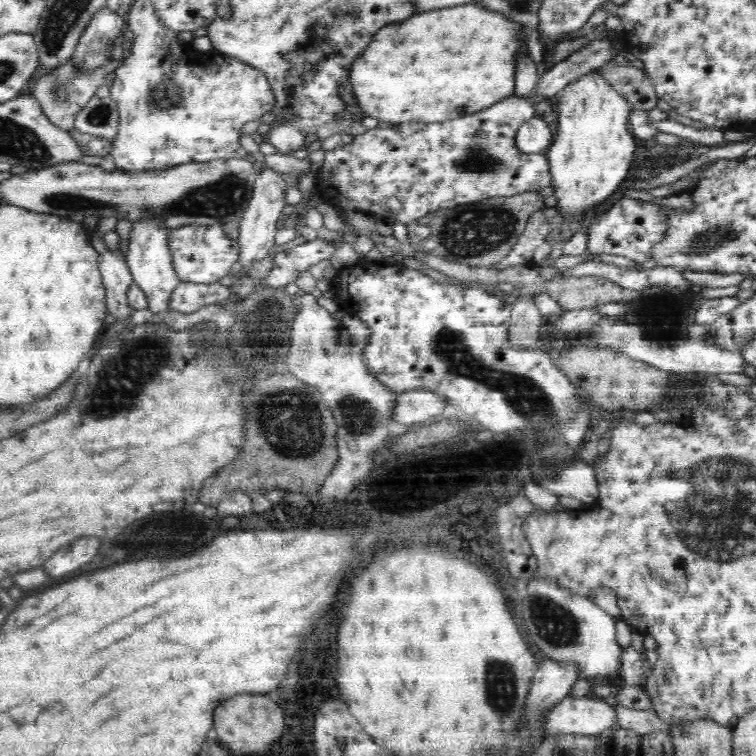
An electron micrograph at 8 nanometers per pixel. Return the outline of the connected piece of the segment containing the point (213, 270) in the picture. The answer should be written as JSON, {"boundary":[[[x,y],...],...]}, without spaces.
{"boundary":[[[191,224],[171,229],[168,232],[172,264],[178,279],[194,284],[214,284],[231,272],[232,265],[239,259],[240,249],[236,240],[224,233],[222,226],[209,227]]]}

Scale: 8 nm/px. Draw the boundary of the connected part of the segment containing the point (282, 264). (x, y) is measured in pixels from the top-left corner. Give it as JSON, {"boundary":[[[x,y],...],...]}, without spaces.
{"boundary":[[[317,238],[274,254],[268,260],[274,265],[274,269],[263,286],[285,290],[290,282],[296,282],[300,273],[308,272],[310,265],[332,258],[334,250],[334,241]]]}

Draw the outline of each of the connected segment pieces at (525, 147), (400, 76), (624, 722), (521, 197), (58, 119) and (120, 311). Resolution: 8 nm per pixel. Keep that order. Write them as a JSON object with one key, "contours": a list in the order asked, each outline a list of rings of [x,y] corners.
{"contours":[[[[534,116],[521,124],[516,133],[516,147],[528,154],[545,153],[554,142],[552,140],[554,132],[550,129],[550,124],[539,116]]],[[[478,3],[416,13],[406,22],[386,24],[374,34],[350,65],[349,81],[354,86],[358,104],[368,116],[378,118],[382,125],[412,122],[430,124],[474,114],[514,96],[516,64],[512,64],[512,58],[515,58],[519,44],[526,44],[520,27],[521,24],[504,14]]],[[[624,705],[614,706],[618,726],[623,729],[635,730],[638,734],[648,732],[666,732],[669,737],[671,725],[662,720],[653,709],[635,710]]],[[[530,191],[436,210],[407,225],[407,241],[412,249],[430,252],[447,262],[490,268],[515,247],[531,214],[545,207],[544,199],[539,191]]],[[[70,57],[65,63],[57,66],[58,68],[52,74],[46,74],[46,71],[42,69],[28,93],[32,94],[40,103],[44,114],[54,125],[62,130],[69,131],[75,128],[77,114],[92,100],[93,96],[96,96],[96,90],[104,84],[108,74],[112,74],[117,70],[120,63],[119,57],[113,57],[104,64],[97,66],[98,68],[94,68],[92,72],[85,72],[85,70],[77,68],[76,65],[72,65],[72,57]]],[[[106,251],[98,260],[100,273],[105,287],[108,314],[117,320],[126,320],[132,314],[132,308],[127,302],[127,291],[133,286],[124,255],[118,251]]]]}

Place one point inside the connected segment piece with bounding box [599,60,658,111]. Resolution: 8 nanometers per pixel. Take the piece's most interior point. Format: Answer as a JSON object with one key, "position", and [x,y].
{"position":[632,82]}

